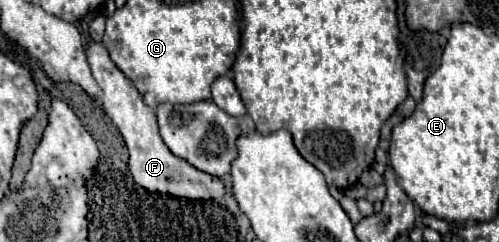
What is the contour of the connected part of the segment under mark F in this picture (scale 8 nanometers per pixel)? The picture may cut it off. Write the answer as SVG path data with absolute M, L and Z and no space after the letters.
M90 41L86 47L86 57L90 63L92 75L102 89L102 107L104 107L106 115L112 119L112 123L118 127L118 131L124 135L124 141L126 141L126 147L130 153L128 167L130 167L134 181L148 191L170 193L170 195L182 197L182 199L222 197L226 191L224 181L194 169L192 165L188 165L186 161L182 161L170 153L170 149L164 145L164 141L158 133L156 111L150 109L142 101L142 97L138 95L138 91L130 83L130 79L126 79L126 75L122 75L122 71L114 65L114 61L110 59L110 53L106 51L106 45L102 41Z

